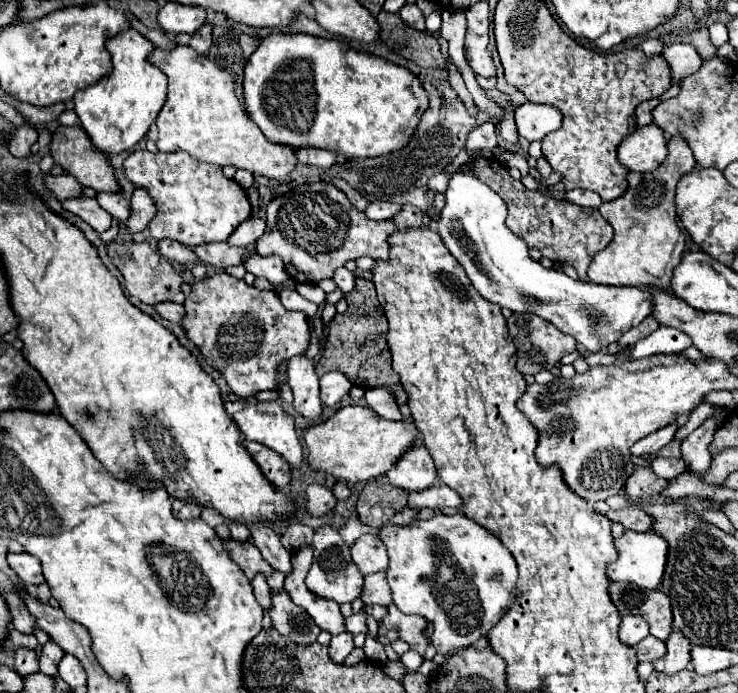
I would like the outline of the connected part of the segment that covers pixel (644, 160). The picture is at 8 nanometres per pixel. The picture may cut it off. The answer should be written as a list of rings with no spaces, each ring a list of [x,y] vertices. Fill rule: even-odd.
[[[656,124],[636,128],[618,146],[618,160],[632,172],[650,172],[658,168],[666,160],[666,156],[666,138]]]

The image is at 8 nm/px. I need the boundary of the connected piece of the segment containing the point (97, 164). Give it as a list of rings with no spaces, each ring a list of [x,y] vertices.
[[[60,126],[52,138],[50,154],[52,154],[54,162],[58,166],[62,166],[68,174],[78,178],[78,182],[82,186],[90,186],[98,192],[122,192],[122,188],[114,176],[114,168],[110,166],[106,154],[102,154],[102,150],[94,148],[90,136],[86,134],[86,130],[82,126]]]

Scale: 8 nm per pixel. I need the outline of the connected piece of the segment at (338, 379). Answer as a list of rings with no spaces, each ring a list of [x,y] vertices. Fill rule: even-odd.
[[[328,372],[326,376],[320,378],[322,404],[326,404],[326,406],[338,404],[348,394],[350,388],[352,388],[352,384],[346,376],[342,376],[342,372],[340,374],[338,372]]]

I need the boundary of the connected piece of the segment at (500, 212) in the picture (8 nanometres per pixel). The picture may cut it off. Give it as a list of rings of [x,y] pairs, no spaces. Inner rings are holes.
[[[480,124],[472,128],[466,138],[464,150],[470,160],[464,164],[468,170],[458,170],[448,184],[446,202],[438,216],[438,234],[442,236],[450,254],[462,264],[472,286],[486,298],[512,312],[532,312],[552,322],[564,334],[570,334],[588,352],[598,352],[618,342],[624,332],[638,326],[652,308],[650,294],[644,288],[630,286],[604,286],[594,282],[572,280],[562,270],[544,268],[528,256],[528,246],[510,232],[504,224],[508,216],[506,202],[486,184],[474,176],[478,154],[498,146],[496,126]]]

